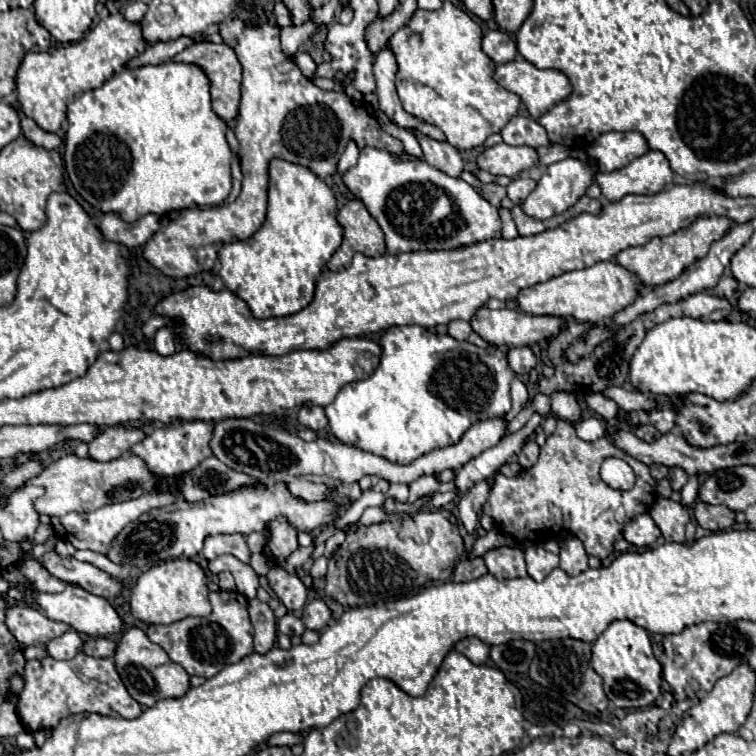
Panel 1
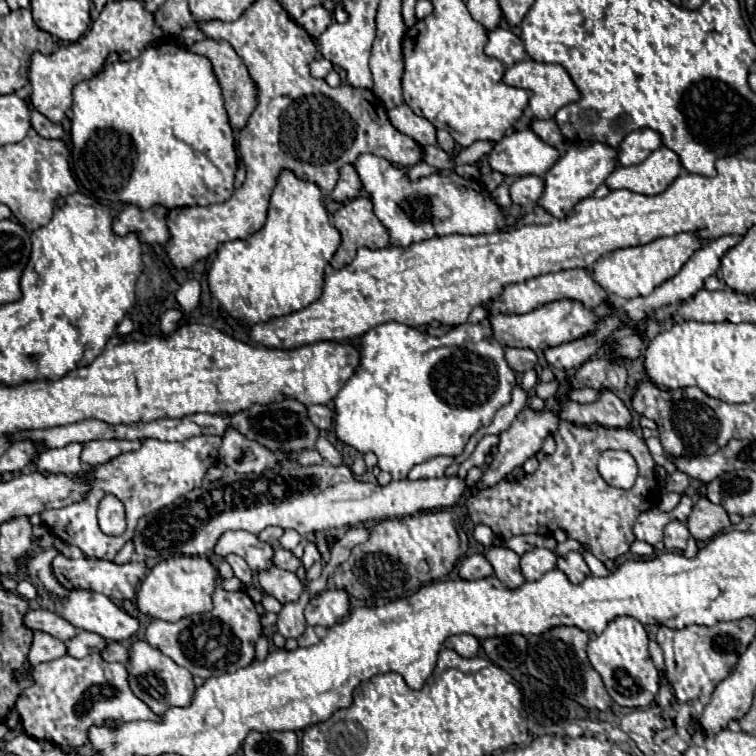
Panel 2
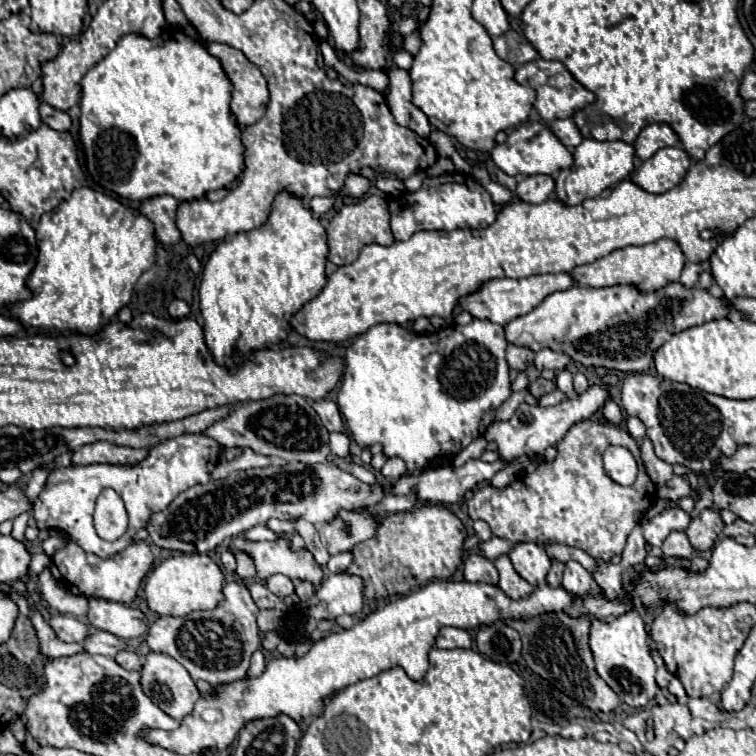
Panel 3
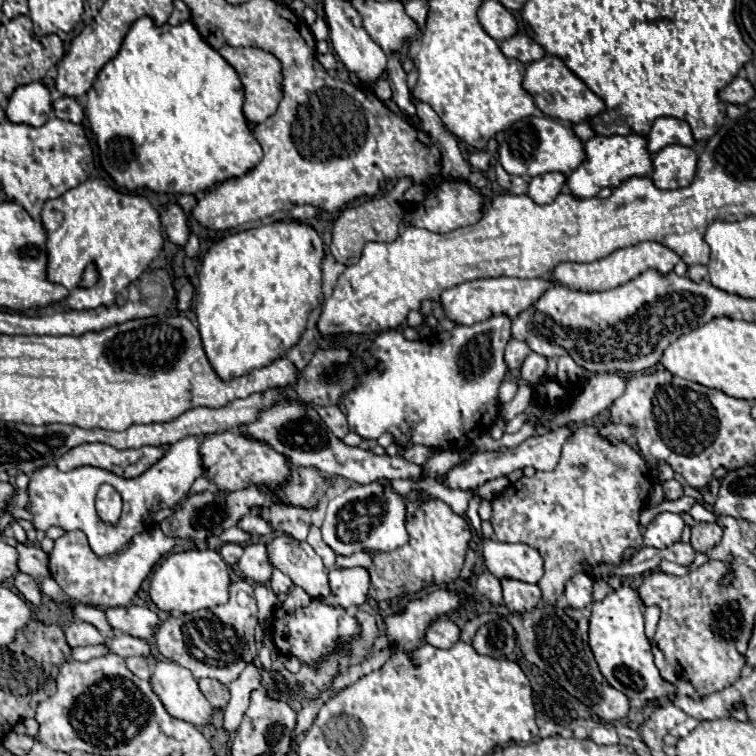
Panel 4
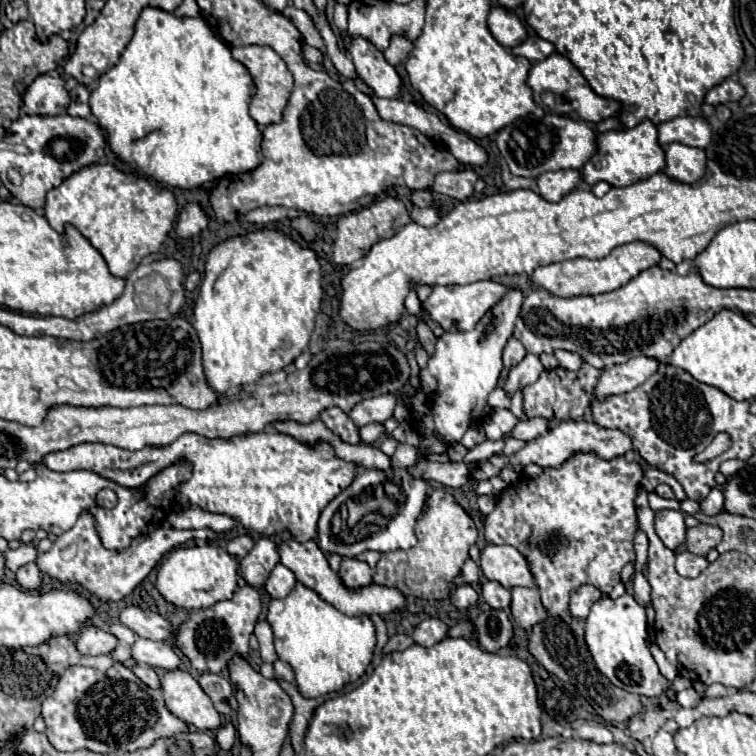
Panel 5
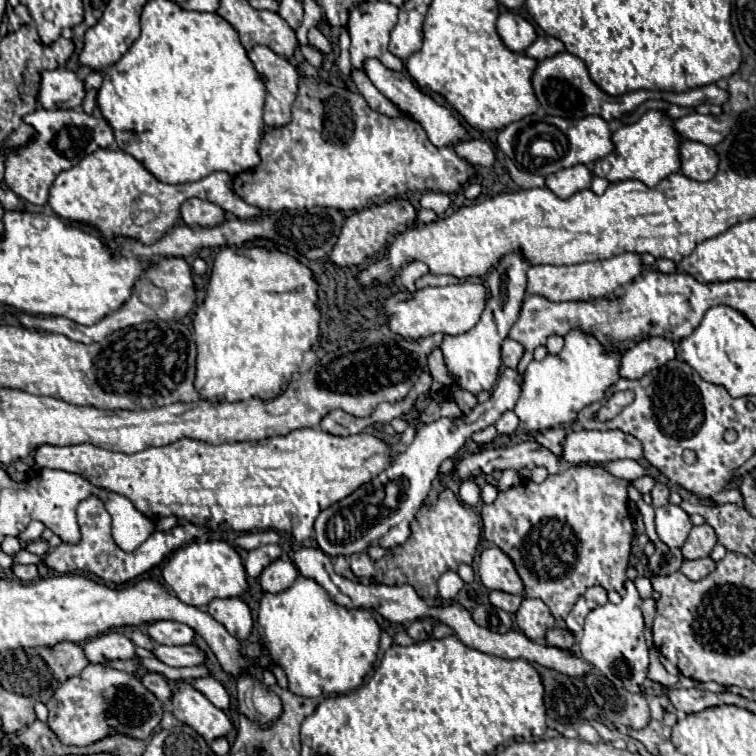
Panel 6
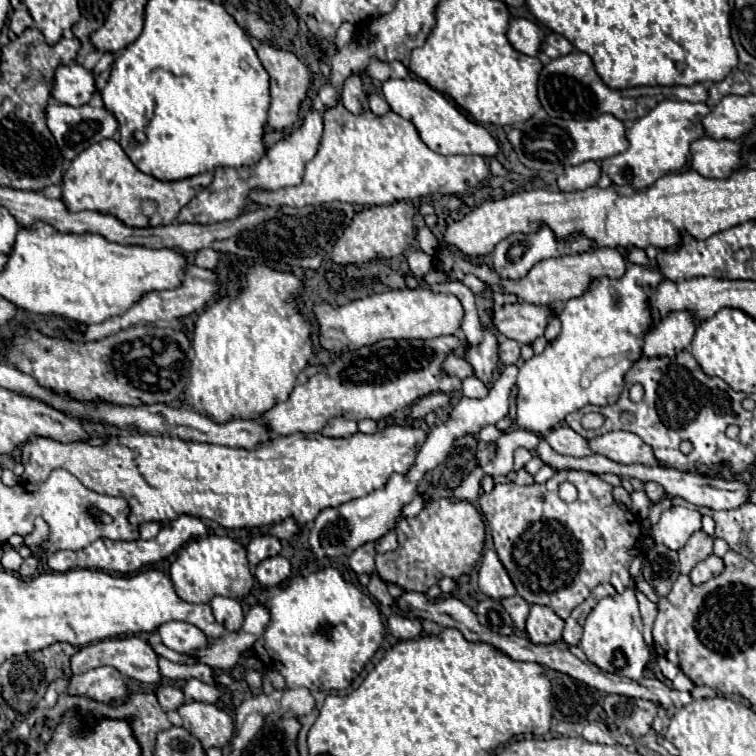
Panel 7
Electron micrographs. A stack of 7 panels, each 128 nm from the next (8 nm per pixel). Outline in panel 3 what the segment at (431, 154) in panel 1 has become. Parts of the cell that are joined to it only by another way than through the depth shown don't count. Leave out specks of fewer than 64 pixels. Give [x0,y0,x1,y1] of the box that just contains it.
[386,66,430,136]

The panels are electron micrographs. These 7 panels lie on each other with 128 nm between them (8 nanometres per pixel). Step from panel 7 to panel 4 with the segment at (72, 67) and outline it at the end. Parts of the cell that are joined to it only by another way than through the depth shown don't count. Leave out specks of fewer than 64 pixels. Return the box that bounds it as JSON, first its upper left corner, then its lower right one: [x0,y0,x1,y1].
[6,82,54,126]

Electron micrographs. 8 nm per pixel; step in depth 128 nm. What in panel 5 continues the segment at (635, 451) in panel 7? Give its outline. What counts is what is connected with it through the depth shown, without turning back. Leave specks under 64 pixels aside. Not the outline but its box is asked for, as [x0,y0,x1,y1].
[472,420,632,480]

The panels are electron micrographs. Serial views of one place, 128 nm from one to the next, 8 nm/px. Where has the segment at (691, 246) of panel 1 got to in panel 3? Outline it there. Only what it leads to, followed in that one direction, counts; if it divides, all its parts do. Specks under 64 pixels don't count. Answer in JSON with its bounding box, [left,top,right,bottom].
[570,238,686,290]

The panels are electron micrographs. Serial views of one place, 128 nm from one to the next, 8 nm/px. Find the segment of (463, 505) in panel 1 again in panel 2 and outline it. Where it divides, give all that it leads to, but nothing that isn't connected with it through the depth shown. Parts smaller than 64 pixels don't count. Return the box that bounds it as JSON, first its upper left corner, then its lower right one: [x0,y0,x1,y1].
[478,406,560,488]

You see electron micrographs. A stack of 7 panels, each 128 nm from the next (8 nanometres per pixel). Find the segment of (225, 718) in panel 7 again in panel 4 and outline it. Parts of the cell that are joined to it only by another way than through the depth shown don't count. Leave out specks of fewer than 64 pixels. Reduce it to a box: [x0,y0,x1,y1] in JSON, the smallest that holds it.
[152,662,212,726]

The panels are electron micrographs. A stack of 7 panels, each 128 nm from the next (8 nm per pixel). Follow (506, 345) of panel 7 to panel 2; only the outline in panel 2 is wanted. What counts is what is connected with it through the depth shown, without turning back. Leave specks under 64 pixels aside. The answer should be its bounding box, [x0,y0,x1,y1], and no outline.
[506,348,536,374]

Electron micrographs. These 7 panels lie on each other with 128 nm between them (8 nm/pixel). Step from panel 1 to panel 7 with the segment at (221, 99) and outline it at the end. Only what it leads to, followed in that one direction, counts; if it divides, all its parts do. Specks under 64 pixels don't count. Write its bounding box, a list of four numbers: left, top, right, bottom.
[258,44,310,130]

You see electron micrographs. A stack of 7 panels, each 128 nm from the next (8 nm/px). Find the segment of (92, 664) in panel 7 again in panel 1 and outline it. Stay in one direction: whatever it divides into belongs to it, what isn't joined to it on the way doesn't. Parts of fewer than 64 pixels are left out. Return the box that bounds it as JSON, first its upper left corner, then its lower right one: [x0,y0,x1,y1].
[6,606,70,646]

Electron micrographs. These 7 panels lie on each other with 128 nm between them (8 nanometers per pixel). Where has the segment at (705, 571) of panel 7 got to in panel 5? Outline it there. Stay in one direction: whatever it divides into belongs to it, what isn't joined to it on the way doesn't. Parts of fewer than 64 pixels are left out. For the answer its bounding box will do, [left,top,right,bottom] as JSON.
[676,552,708,578]

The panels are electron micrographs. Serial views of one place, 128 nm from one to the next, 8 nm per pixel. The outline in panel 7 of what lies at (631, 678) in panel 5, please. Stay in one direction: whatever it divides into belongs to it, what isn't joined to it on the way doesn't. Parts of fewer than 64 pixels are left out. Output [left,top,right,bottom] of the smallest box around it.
[580,588,650,680]

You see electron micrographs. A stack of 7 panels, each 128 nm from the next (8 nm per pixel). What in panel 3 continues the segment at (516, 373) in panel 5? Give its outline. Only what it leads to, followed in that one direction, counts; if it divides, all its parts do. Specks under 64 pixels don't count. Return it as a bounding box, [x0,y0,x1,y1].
[534,348,570,370]

